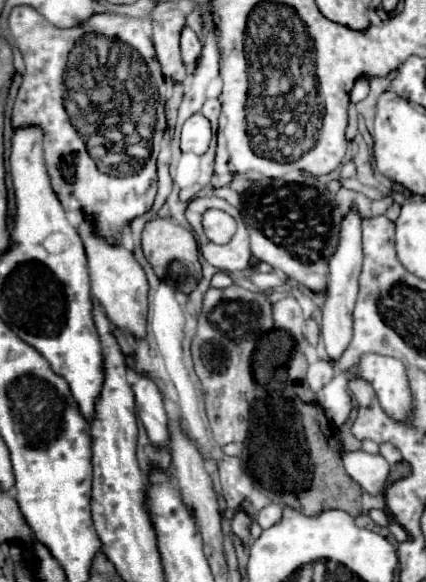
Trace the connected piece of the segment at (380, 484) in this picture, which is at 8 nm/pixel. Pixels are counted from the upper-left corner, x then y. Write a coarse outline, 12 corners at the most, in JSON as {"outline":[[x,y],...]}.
{"outline":[[367,451],[343,453],[347,473],[375,495],[389,463]]}

